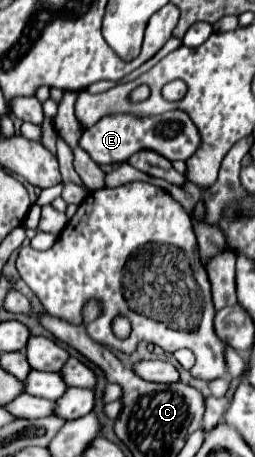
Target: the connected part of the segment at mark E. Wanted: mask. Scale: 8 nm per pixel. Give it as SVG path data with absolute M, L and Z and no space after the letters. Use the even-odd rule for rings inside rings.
M170 111L162 115L136 117L130 113L104 115L94 127L84 129L78 143L98 165L124 163L138 151L154 151L170 161L186 161L200 145L200 133L184 111Z

